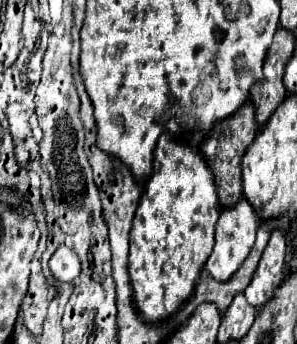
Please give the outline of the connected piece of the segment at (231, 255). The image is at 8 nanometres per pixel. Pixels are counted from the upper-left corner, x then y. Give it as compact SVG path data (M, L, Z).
M244 196L240 198L240 202L236 202L236 206L224 208L220 212L220 218L216 224L216 244L206 262L206 268L212 278L224 282L238 270L238 266L244 262L248 252L252 250L258 224L260 224L260 218L256 216L256 212L252 212L252 204L248 204L248 200L244 200Z

